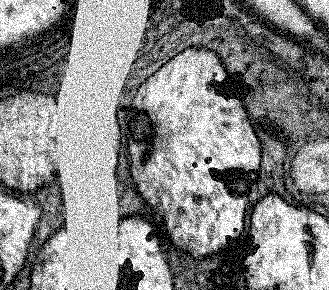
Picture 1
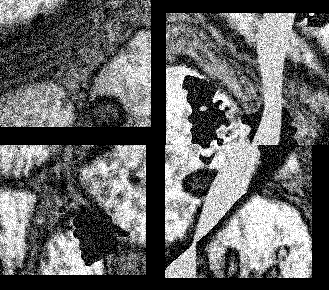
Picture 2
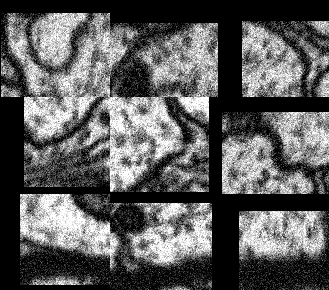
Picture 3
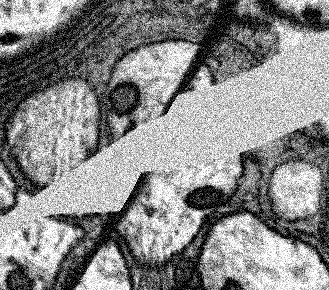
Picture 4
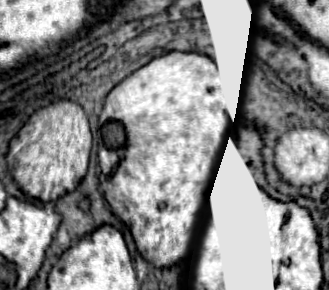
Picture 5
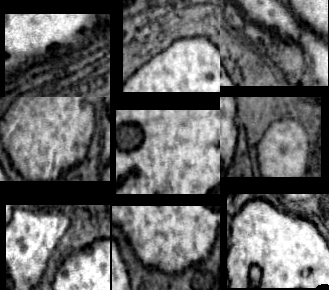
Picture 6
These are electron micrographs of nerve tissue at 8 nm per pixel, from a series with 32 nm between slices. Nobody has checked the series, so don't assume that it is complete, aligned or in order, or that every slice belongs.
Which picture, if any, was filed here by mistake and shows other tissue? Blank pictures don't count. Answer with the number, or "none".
3

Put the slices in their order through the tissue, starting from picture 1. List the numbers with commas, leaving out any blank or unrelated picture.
1, 5, 4, 2, 6

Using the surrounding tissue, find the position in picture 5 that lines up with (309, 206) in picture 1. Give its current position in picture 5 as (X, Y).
(297, 196)

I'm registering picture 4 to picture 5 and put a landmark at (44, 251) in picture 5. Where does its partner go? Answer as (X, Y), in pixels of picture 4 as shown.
(59, 262)

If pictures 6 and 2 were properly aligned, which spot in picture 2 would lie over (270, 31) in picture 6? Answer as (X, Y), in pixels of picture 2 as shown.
(297, 70)

